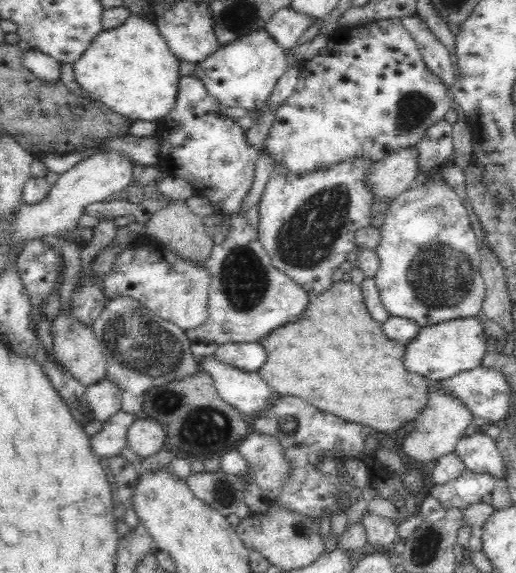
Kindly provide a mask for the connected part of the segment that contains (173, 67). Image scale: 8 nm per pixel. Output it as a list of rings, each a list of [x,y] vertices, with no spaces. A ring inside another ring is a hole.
[[[129,16],[126,22],[123,22],[121,26],[117,28],[111,28],[111,30],[101,30],[97,36],[91,39],[87,50],[73,62],[73,76],[77,86],[84,94],[91,96],[94,101],[99,101],[101,104],[104,104],[109,110],[122,114],[123,116],[130,117],[132,120],[143,120],[150,122],[159,121],[171,110],[173,106],[173,101],[175,100],[175,93],[177,92],[177,83],[178,78],[180,77],[179,72],[179,60],[177,57],[171,53],[171,50],[168,48],[168,44],[165,42],[165,39],[161,37],[158,27],[155,23],[150,22],[149,20],[139,17],[139,16]]]

